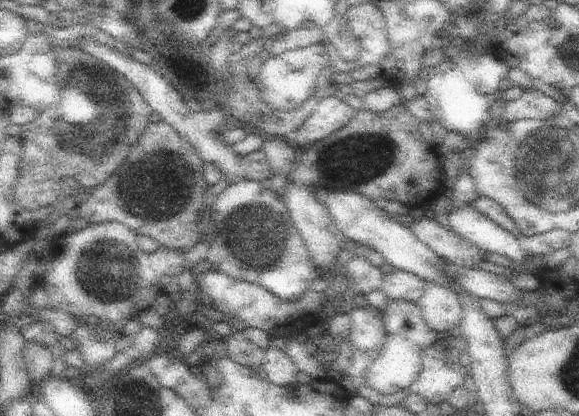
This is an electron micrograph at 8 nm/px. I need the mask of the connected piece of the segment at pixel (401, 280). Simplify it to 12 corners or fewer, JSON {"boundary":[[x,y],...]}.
{"boundary":[[395,268],[385,274],[381,290],[387,301],[417,303],[425,280]]}

